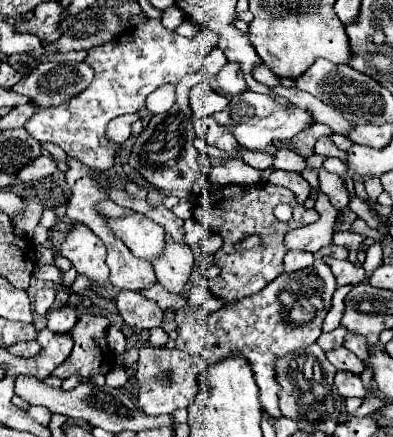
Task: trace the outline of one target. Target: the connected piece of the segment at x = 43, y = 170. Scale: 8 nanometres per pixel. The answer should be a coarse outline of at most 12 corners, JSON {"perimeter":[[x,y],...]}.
{"perimeter":[[38,157],[20,169],[16,177],[40,181],[58,171],[48,157]]}

